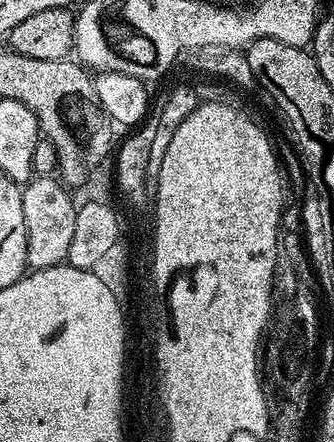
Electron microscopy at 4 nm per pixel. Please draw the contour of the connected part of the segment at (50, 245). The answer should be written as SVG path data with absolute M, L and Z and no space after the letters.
M35 175L22 188L21 205L25 213L27 265L31 271L44 271L67 263L77 203L76 200L71 200L71 195L66 190L70 191L58 178L51 175Z

